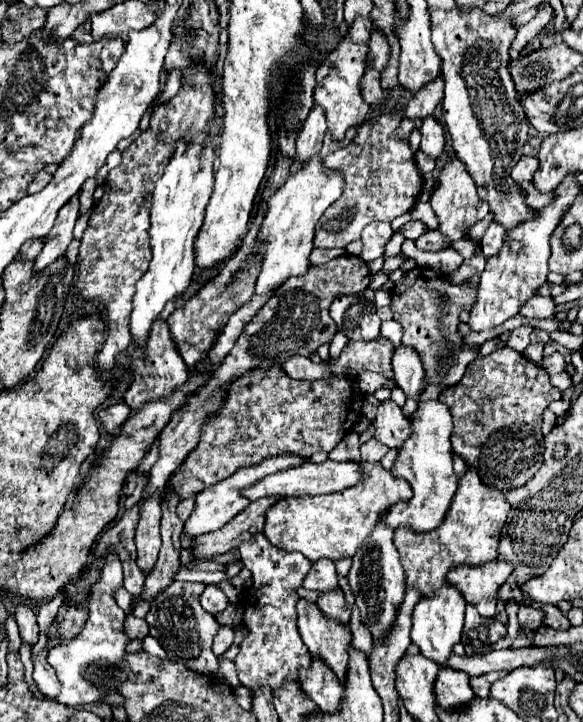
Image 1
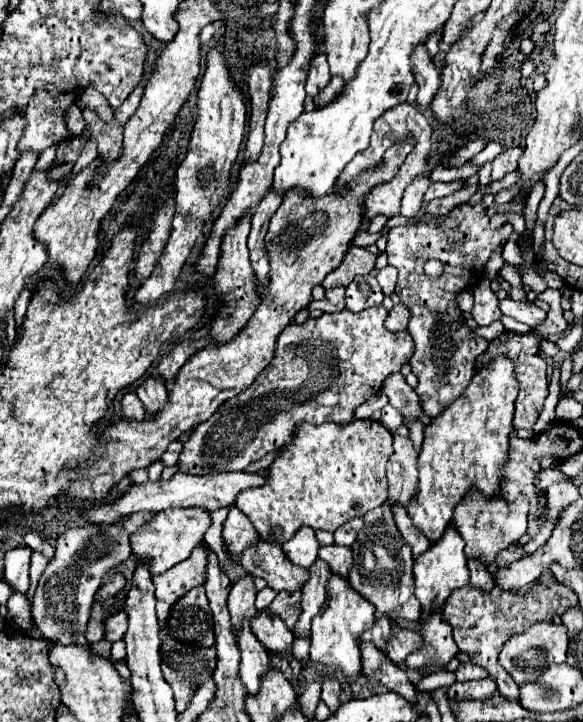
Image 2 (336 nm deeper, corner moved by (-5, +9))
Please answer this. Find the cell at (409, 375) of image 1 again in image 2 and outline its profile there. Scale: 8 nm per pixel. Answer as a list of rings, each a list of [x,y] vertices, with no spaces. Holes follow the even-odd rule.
[[[395,305],[389,311],[389,319],[385,321],[385,327],[389,331],[407,331],[407,323],[409,323],[409,309],[405,305]]]

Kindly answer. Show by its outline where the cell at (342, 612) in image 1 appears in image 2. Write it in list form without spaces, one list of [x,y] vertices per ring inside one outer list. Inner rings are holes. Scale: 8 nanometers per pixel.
[[[331,545],[331,547],[321,547],[319,549],[319,559],[329,563],[331,571],[343,579],[349,577],[349,567],[353,565],[351,549],[341,547],[341,545]]]

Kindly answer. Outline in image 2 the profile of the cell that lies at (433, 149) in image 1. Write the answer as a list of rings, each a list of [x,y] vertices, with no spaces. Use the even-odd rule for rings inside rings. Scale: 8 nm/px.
[[[417,47],[417,53],[413,57],[413,69],[417,75],[417,85],[419,85],[419,93],[417,93],[417,103],[421,107],[429,107],[431,101],[435,99],[439,87],[441,87],[441,75],[437,73],[435,65],[429,59],[429,53],[425,47]]]

